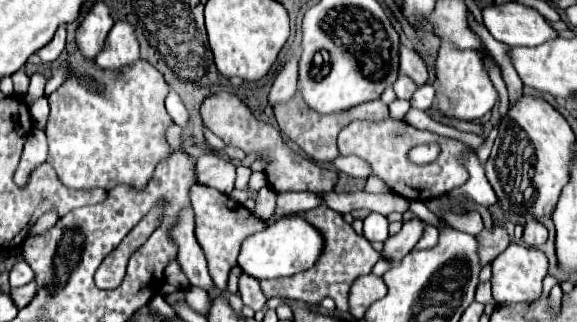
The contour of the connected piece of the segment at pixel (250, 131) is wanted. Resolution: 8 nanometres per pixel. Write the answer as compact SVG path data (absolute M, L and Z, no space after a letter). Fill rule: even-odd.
M217 93L217 95L207 97L201 105L201 117L203 117L205 127L209 131L213 131L217 137L221 137L225 141L225 145L239 147L245 153L259 151L261 157L271 159L265 173L269 179L269 187L273 191L331 191L335 187L335 181L337 181L335 171L321 169L313 161L301 157L291 147L287 147L279 129L255 119L255 115L249 111L249 107L241 99L237 99L235 95Z

